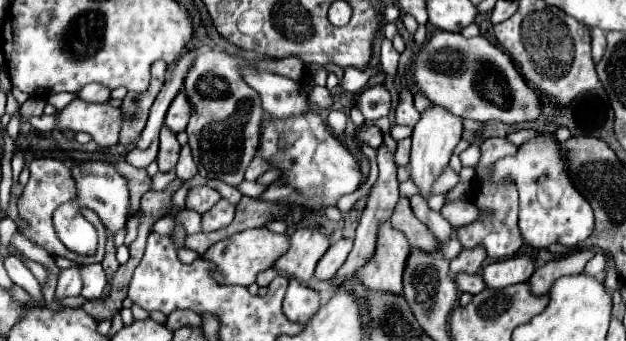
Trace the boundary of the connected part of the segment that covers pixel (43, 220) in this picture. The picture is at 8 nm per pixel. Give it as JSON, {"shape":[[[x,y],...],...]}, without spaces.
{"shape":[[[35,159],[35,161],[31,161],[31,165],[29,165],[29,169],[31,169],[31,177],[29,177],[29,183],[25,185],[25,189],[23,189],[23,195],[19,197],[19,215],[21,215],[21,219],[25,219],[25,221],[29,221],[29,229],[25,231],[25,237],[29,237],[31,241],[35,241],[37,245],[41,245],[45,251],[49,251],[49,253],[53,253],[53,255],[61,255],[61,257],[67,257],[67,259],[71,259],[71,261],[83,261],[85,265],[87,263],[101,263],[101,259],[103,259],[103,245],[105,245],[105,227],[103,227],[103,223],[101,223],[101,219],[99,219],[99,215],[95,213],[95,211],[91,211],[91,209],[81,209],[81,213],[85,215],[85,219],[97,229],[97,233],[99,233],[99,247],[97,247],[97,255],[77,255],[77,253],[69,253],[69,249],[65,247],[65,245],[61,245],[61,241],[59,241],[59,237],[57,237],[57,233],[55,233],[55,227],[53,227],[53,211],[59,207],[59,205],[63,205],[63,203],[67,203],[67,201],[71,201],[71,199],[75,199],[75,195],[77,195],[77,187],[75,187],[75,179],[73,179],[73,175],[71,175],[71,169],[63,163],[63,161],[57,161],[57,159]]]}

